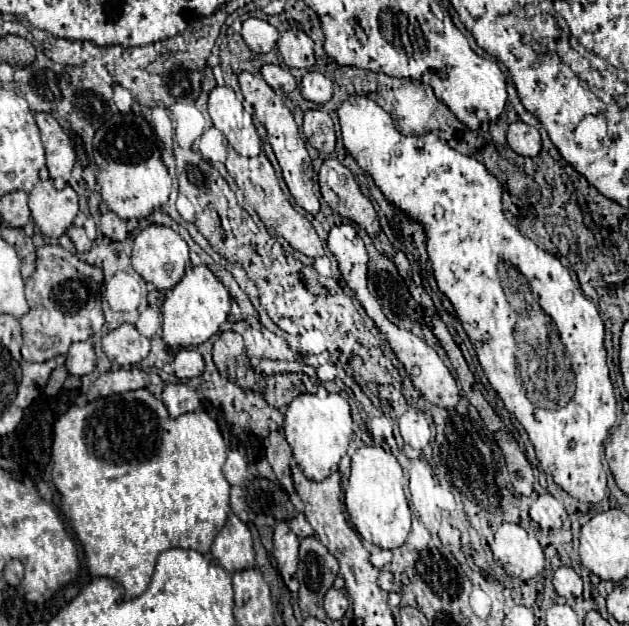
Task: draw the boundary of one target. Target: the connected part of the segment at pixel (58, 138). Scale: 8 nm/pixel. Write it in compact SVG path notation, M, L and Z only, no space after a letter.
M35 114L47 156L47 170L57 190L65 188L75 164L75 152L69 136L51 114Z

